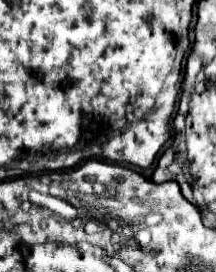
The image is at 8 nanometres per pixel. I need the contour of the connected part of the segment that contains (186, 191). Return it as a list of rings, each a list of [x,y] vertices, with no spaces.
[[[174,148],[174,152],[166,152],[158,162],[160,162],[160,164],[156,166],[152,180],[154,180],[154,182],[176,180],[176,182],[180,184],[180,188],[182,188],[184,198],[190,200],[192,204],[198,204],[196,200],[192,200],[192,186],[184,180],[184,170],[182,170],[182,166],[184,166],[184,158],[178,156],[178,150]]]

